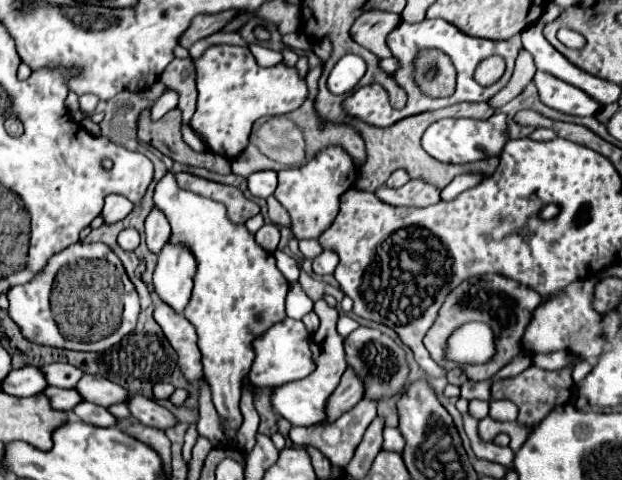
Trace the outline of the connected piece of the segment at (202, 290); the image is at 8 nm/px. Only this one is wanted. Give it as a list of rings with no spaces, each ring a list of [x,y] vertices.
[[[171,170],[155,184],[155,204],[165,212],[171,224],[171,240],[185,242],[197,258],[197,274],[191,302],[183,316],[195,326],[199,350],[203,356],[203,374],[213,392],[213,404],[223,418],[223,432],[231,448],[237,450],[237,430],[243,422],[239,410],[241,380],[249,374],[253,362],[251,342],[267,328],[285,318],[287,278],[279,272],[275,256],[259,248],[255,234],[245,226],[227,220],[225,206],[177,186]]]

